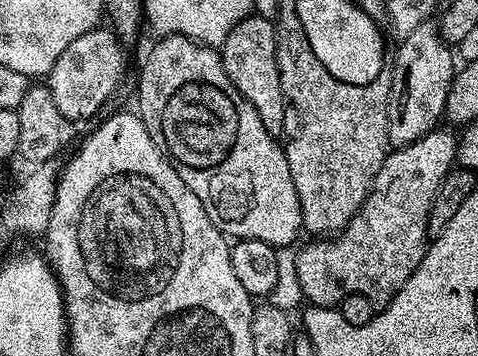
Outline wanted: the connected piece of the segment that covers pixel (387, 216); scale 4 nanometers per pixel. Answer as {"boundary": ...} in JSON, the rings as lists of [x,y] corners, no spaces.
{"boundary":[[[436,127],[413,143],[392,148],[381,171],[377,171],[370,195],[357,211],[357,215],[349,219],[343,232],[330,239],[308,240],[308,245],[296,252],[297,277],[304,300],[308,304],[334,308],[350,293],[356,293],[365,295],[365,299],[369,299],[374,309],[382,311],[395,298],[397,291],[405,287],[405,279],[413,275],[413,271],[427,254],[427,220],[431,214],[431,204],[441,183],[452,172],[457,161],[460,138],[455,133],[451,134],[450,128],[443,128]]]}

